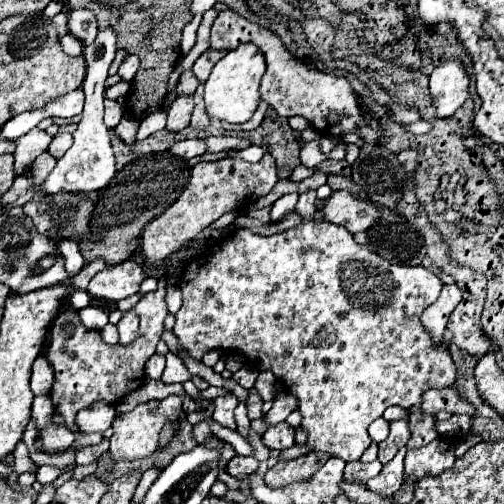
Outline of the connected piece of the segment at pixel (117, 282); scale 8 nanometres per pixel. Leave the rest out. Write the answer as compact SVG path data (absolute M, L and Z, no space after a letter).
M131 259L113 265L113 267L105 267L103 271L99 271L91 281L89 281L89 295L91 297L99 297L99 299L107 299L107 301L121 301L129 295L135 295L141 281L145 279L143 267Z

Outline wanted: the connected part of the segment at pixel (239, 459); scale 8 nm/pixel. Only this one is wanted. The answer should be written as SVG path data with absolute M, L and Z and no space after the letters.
M235 455L229 463L227 463L227 473L235 475L235 477L241 477L241 475L247 475L247 473L253 473L257 471L257 459L255 457L243 457L243 455Z

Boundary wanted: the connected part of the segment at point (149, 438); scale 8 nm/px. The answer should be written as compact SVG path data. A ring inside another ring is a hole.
M171 395L161 401L161 405L155 411L149 411L147 405L141 403L133 411L117 415L113 421L113 435L111 435L111 447L109 455L113 463L117 461L133 461L133 459L143 459L149 457L151 453L157 451L157 441L159 441L159 431L165 421L177 423L177 417L181 415L181 399L177 395Z

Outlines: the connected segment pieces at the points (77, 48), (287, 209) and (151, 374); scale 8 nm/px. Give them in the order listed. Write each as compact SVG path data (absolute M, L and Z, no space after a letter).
M65 35L61 39L61 49L67 53L67 55L81 55L83 53L83 45L79 39L75 39L73 35Z
M291 193L291 195L283 195L281 199L277 199L271 207L271 221L281 221L287 213L291 213L297 205L297 195Z
M155 353L155 355L147 361L147 365L145 365L145 377L147 377L147 379L159 379L161 373L163 373L163 369L165 369L165 357Z

